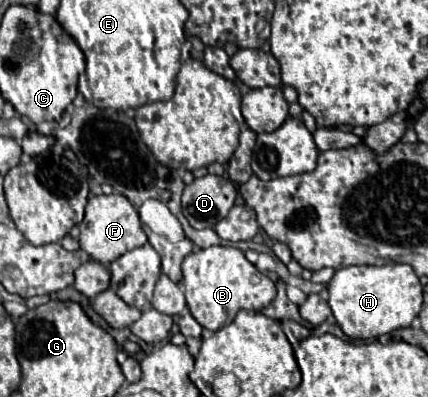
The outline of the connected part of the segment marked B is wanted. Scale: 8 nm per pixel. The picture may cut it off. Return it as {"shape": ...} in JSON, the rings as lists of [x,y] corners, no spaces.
{"shape":[[[213,245],[189,253],[183,261],[183,291],[191,315],[203,329],[209,331],[217,331],[229,325],[239,309],[261,311],[275,299],[273,281],[259,273],[255,265],[245,259],[243,251],[229,245]]]}

